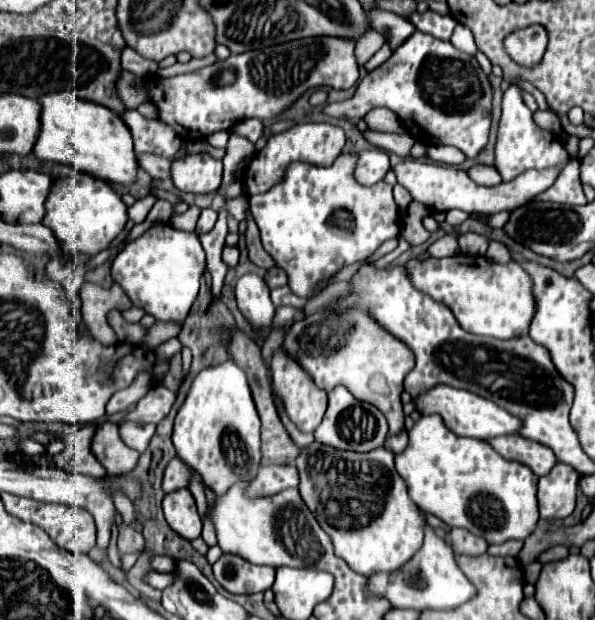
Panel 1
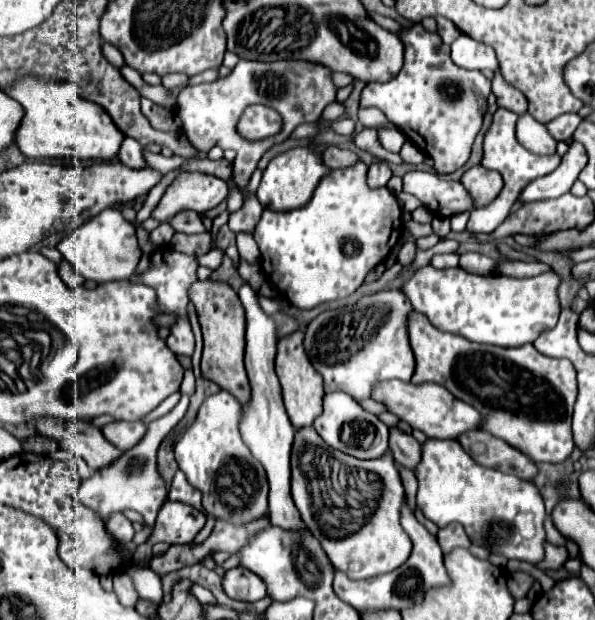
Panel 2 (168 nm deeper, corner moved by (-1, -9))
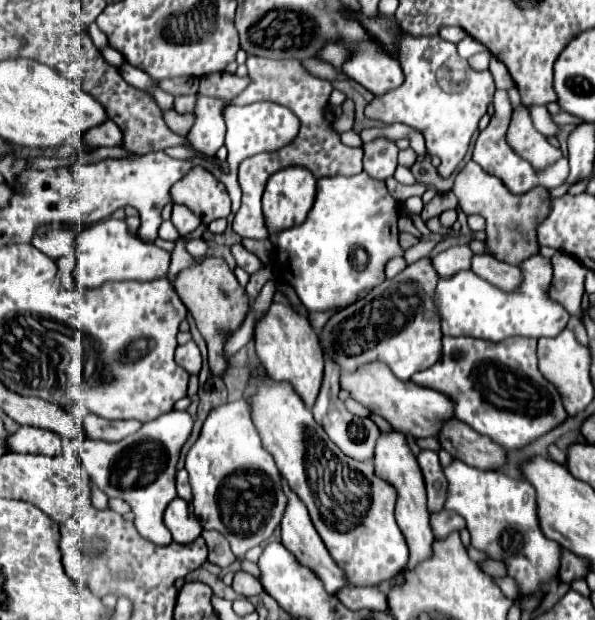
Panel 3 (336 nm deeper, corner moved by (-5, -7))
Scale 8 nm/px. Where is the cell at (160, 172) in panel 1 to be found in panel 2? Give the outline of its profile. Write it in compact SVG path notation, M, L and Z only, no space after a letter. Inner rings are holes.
M125 138L123 140L123 148L119 152L119 160L121 160L121 164L125 164L127 168L133 168L133 170L149 168L149 164L145 162L145 156L143 156L143 146L133 138Z

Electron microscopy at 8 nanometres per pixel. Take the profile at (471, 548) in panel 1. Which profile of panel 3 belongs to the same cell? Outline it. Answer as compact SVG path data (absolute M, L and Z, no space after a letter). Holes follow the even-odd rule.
M441 510L431 514L431 530L435 534L435 538L445 538L447 534L451 534L453 530L461 530L465 528L465 520L451 510Z

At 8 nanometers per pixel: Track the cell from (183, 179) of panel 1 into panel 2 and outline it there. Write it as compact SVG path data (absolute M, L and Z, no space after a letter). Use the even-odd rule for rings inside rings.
M181 172L167 186L163 198L151 212L151 218L165 222L181 210L207 212L227 196L227 182L203 172Z

